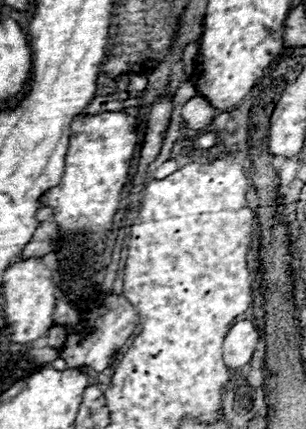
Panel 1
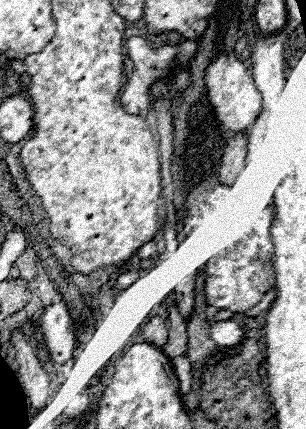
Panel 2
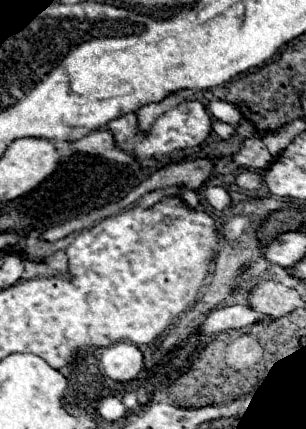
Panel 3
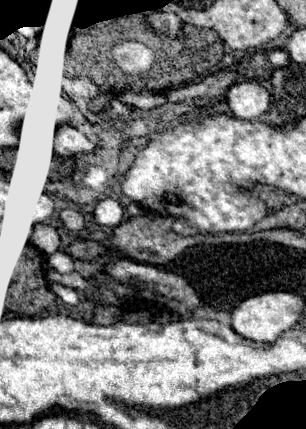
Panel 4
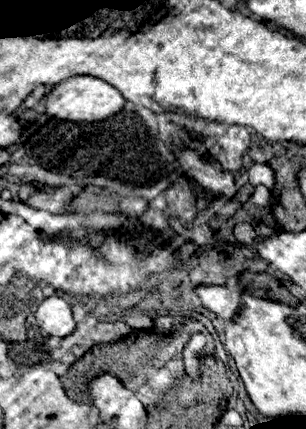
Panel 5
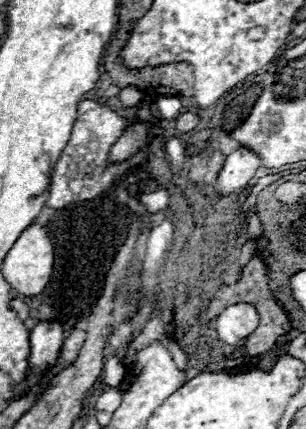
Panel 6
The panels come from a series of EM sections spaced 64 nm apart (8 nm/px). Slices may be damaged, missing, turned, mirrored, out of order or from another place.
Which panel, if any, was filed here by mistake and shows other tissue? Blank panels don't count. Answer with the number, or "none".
none

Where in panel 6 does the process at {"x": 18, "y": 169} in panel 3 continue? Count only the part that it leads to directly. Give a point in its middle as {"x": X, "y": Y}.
{"x": 27, "y": 267}

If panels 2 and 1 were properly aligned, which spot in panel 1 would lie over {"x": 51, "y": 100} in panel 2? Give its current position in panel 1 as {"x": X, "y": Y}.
{"x": 200, "y": 348}

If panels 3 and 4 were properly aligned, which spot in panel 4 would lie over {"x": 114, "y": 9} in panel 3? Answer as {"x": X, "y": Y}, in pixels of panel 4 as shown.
{"x": 127, "y": 423}

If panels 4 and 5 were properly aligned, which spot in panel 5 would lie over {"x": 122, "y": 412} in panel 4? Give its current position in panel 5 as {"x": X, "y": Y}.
{"x": 238, "y": 33}

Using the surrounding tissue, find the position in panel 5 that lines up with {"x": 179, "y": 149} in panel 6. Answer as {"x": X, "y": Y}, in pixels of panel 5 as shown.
{"x": 220, "y": 232}

